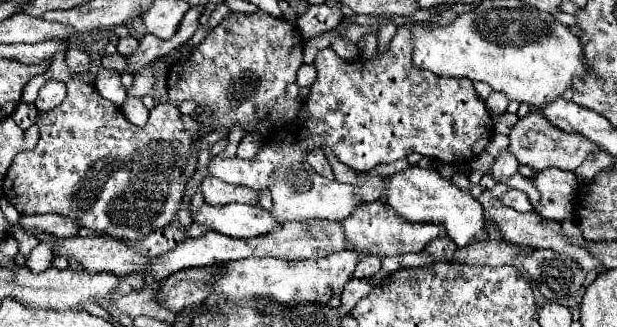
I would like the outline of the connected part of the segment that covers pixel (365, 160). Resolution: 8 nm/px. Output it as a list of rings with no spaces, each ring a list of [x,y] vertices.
[[[406,24],[398,26],[388,48],[384,52],[378,50],[370,60],[358,58],[354,62],[346,62],[338,58],[338,54],[334,54],[332,48],[320,50],[314,58],[316,80],[310,88],[308,98],[302,102],[302,110],[298,112],[297,119],[281,127],[284,138],[280,140],[269,138],[258,150],[258,154],[248,160],[238,156],[232,158],[212,156],[208,162],[208,176],[220,178],[234,186],[266,190],[272,182],[272,176],[282,166],[300,166],[302,162],[306,162],[308,150],[314,150],[316,146],[322,150],[326,148],[342,164],[346,164],[356,172],[368,172],[378,164],[390,164],[400,158],[406,158],[410,150],[422,156],[438,158],[448,164],[478,158],[486,150],[486,144],[490,142],[492,136],[492,116],[488,114],[484,100],[476,94],[472,80],[468,78],[444,78],[430,74],[428,70],[418,70],[412,64],[414,42],[410,36],[412,36],[410,26]]]

